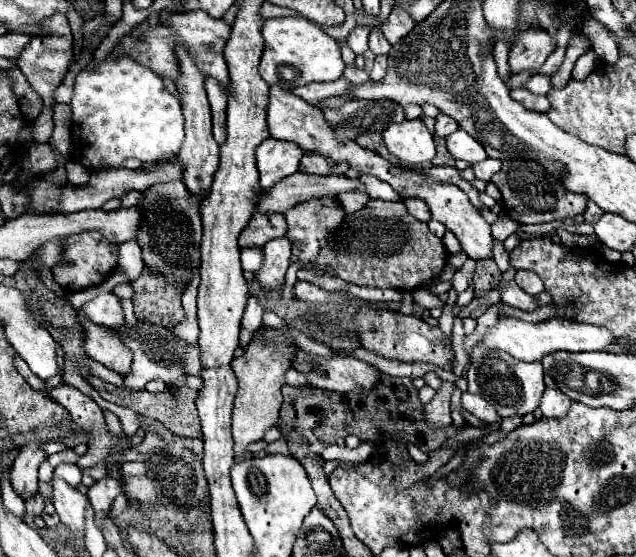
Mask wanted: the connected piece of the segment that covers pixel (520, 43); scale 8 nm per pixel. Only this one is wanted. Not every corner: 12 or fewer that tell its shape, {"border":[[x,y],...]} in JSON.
{"border":[[528,30],[510,46],[510,74],[538,70],[554,52],[548,32]]}

